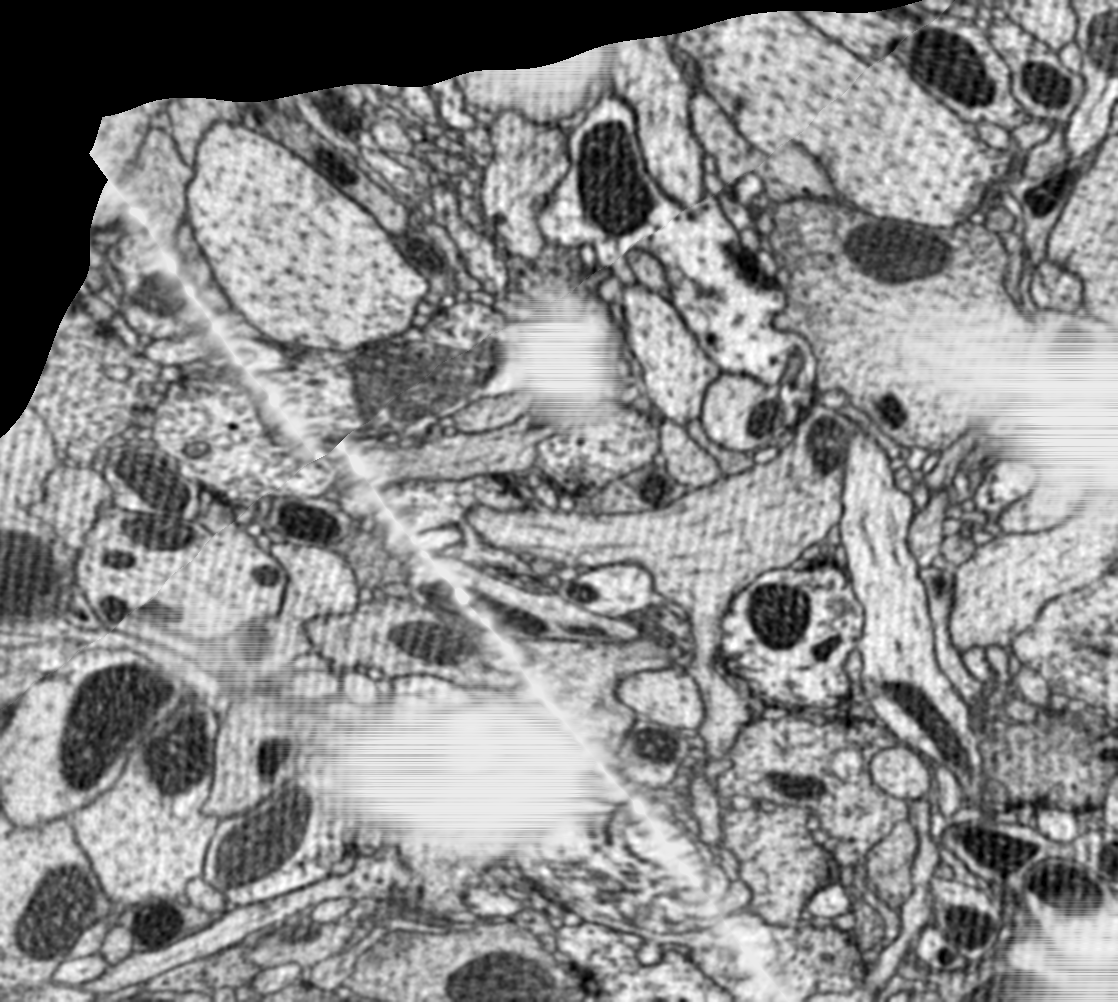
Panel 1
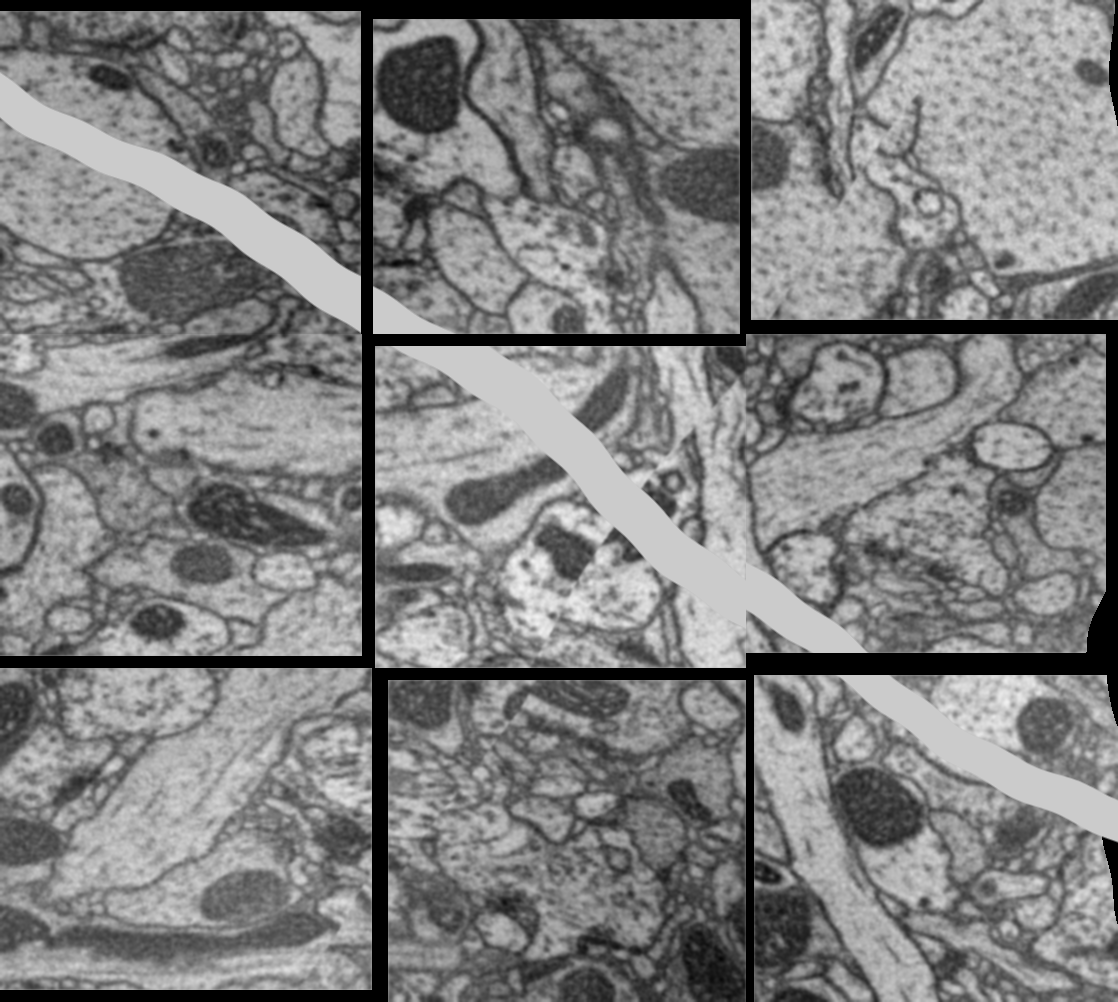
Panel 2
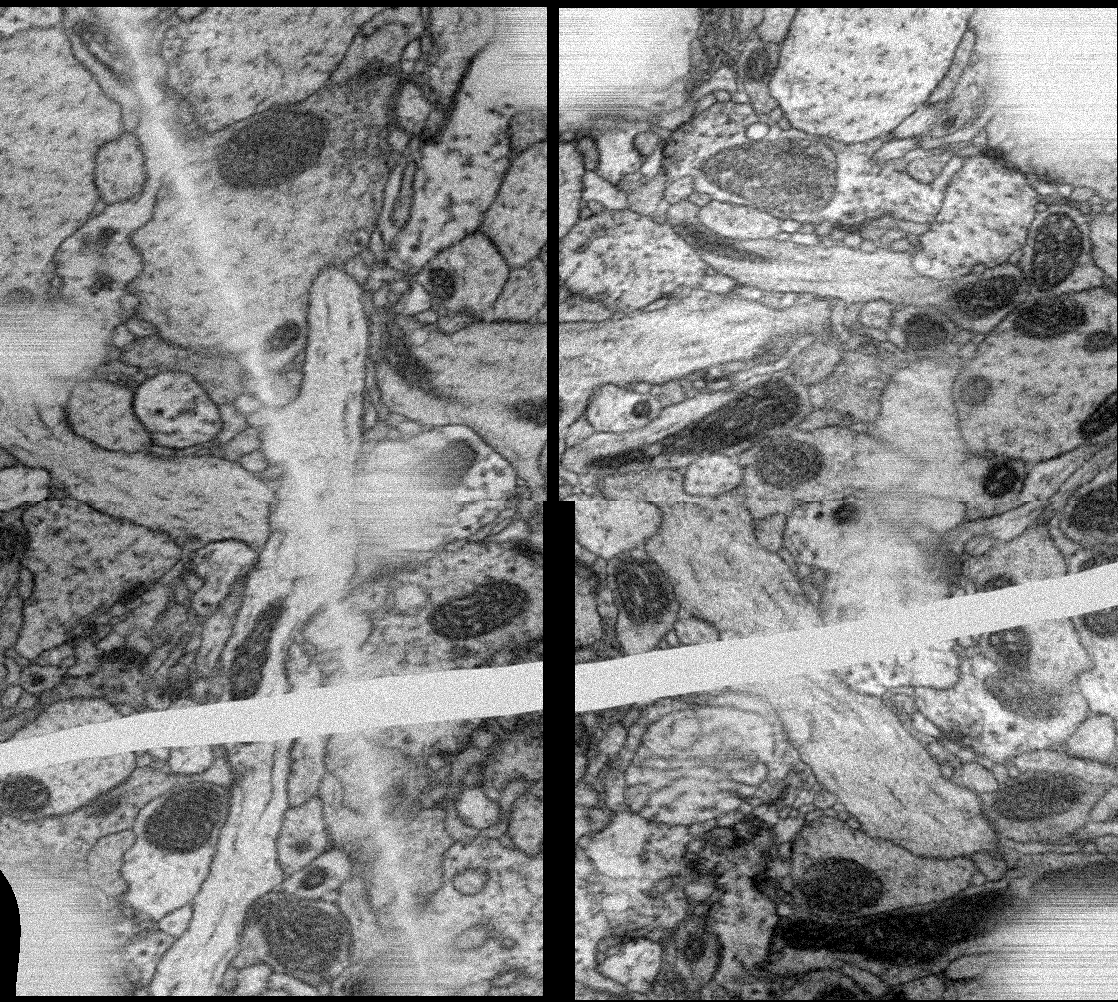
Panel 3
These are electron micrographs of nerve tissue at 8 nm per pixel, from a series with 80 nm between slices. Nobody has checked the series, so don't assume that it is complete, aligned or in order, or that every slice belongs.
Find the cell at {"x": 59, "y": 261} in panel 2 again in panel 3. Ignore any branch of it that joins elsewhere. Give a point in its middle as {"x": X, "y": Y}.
{"x": 916, "y": 124}

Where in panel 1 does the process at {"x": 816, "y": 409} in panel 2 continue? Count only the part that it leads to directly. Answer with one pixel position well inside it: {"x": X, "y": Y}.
{"x": 1004, "y": 483}

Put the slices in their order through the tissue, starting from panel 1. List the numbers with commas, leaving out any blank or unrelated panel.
1, 3, 2

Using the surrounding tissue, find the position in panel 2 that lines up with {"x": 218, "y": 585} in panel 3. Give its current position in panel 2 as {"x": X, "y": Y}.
{"x": 806, "y": 573}

